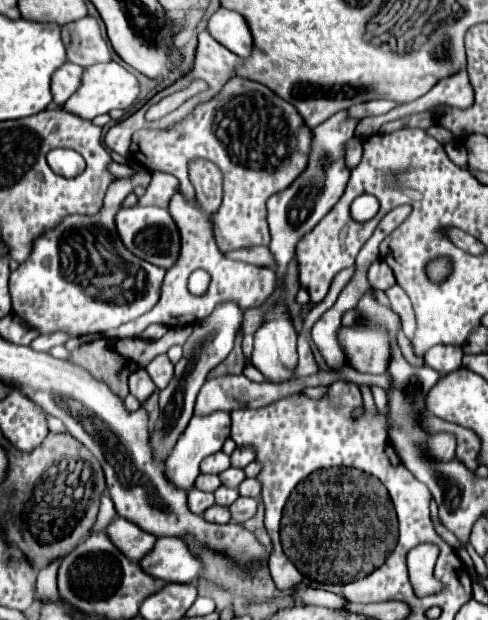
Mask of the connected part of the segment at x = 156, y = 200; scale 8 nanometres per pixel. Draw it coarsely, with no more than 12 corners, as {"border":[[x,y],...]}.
{"border":[[165,172],[151,176],[141,206],[163,206],[179,190],[179,180]]}

